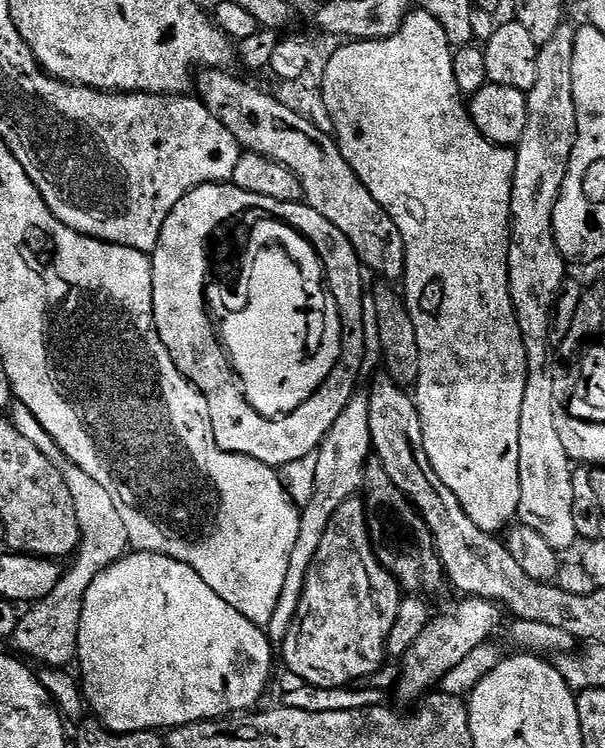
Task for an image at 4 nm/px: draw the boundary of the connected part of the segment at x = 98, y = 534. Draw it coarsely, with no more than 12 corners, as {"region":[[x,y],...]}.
{"region":[[75,465],[81,541],[54,590],[21,615],[12,642],[50,668],[77,657],[90,583],[126,554],[105,489]]}

